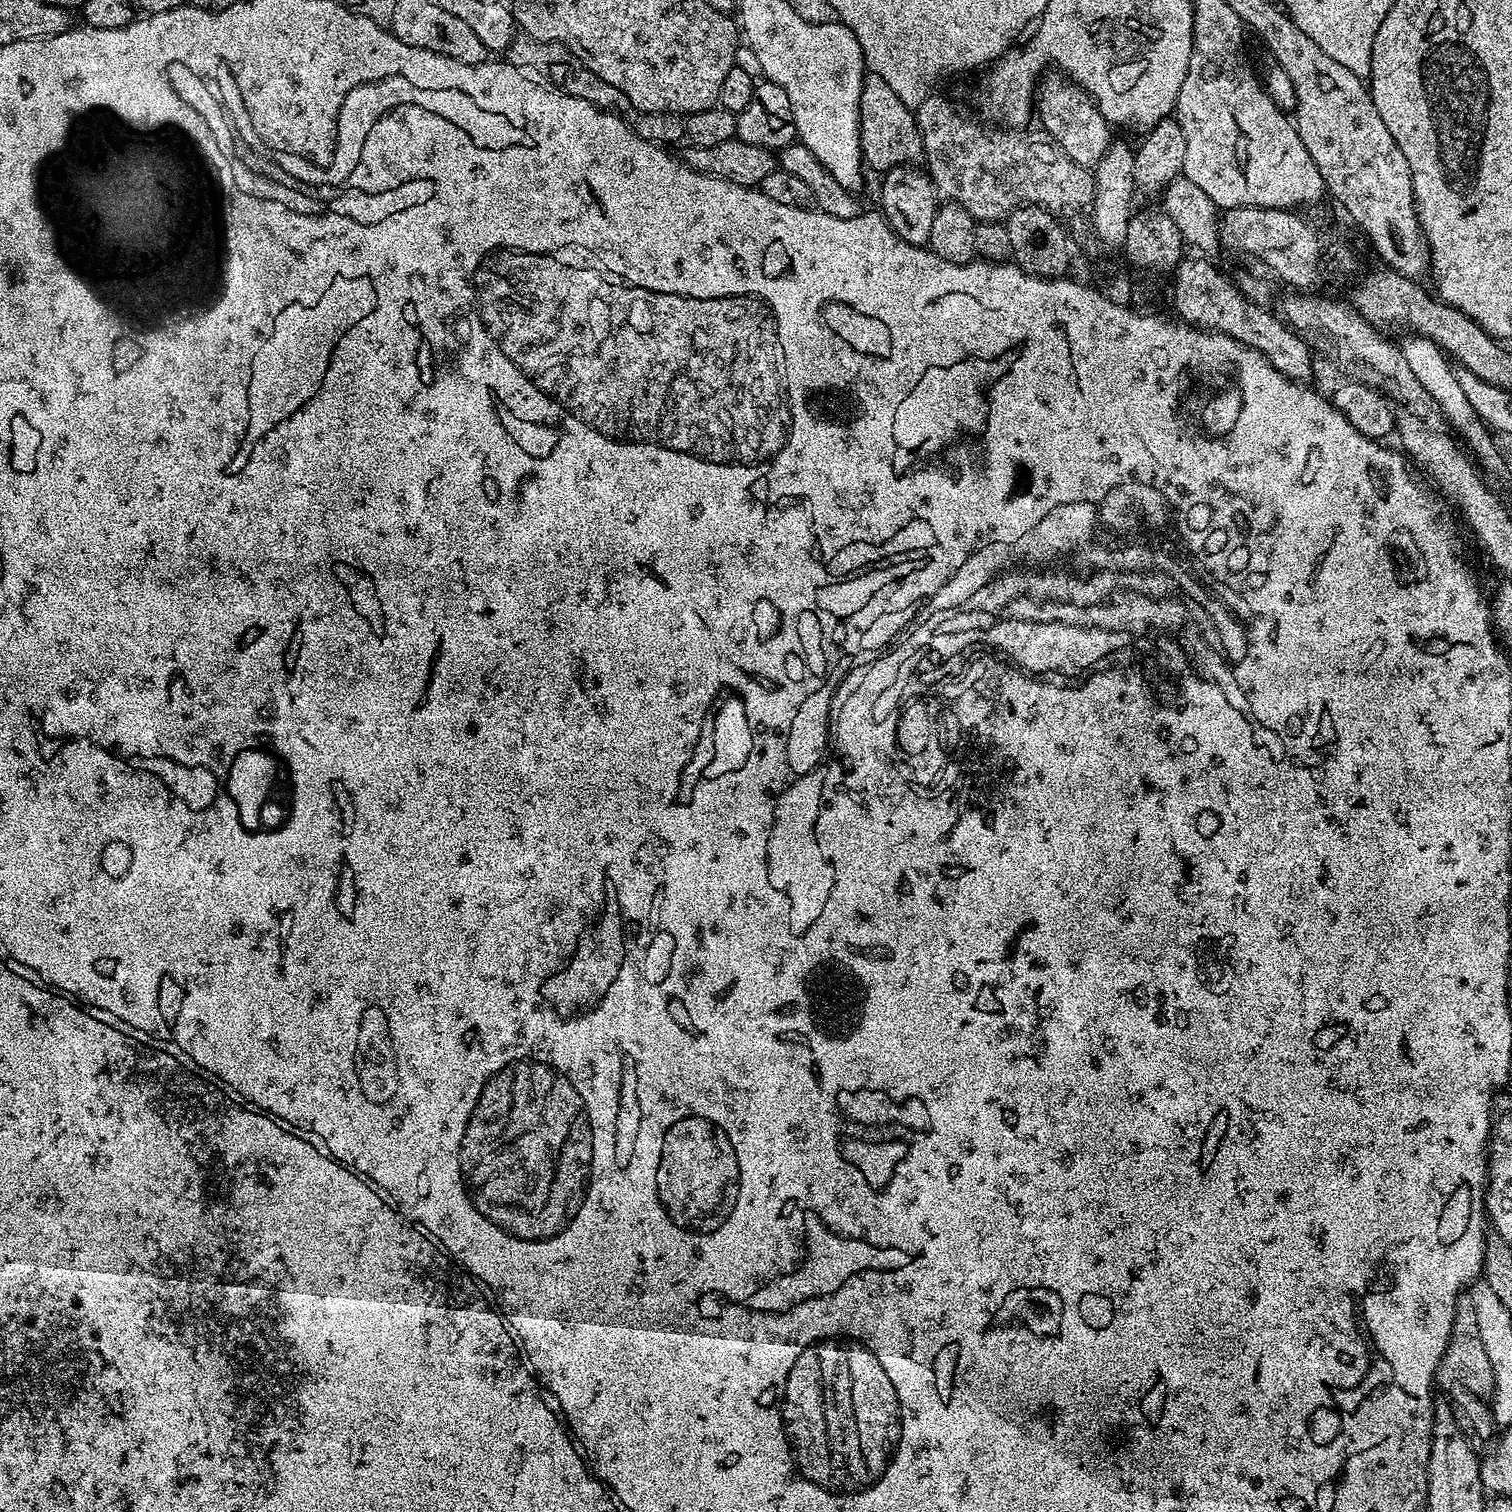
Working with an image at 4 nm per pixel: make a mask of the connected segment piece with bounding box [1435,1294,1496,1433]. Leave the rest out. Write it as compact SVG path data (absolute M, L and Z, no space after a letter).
M1462 1294L1456 1303L1454 1322L1451 1326L1451 1338L1447 1342L1443 1358L1440 1359L1436 1371L1437 1389L1447 1394L1447 1403L1451 1404L1457 1413L1464 1411L1473 1420L1475 1431L1491 1432L1496 1428L1491 1408L1493 1396L1493 1366L1490 1358L1486 1357L1485 1347L1482 1346L1481 1335L1478 1334L1478 1322L1474 1313L1471 1295Z

